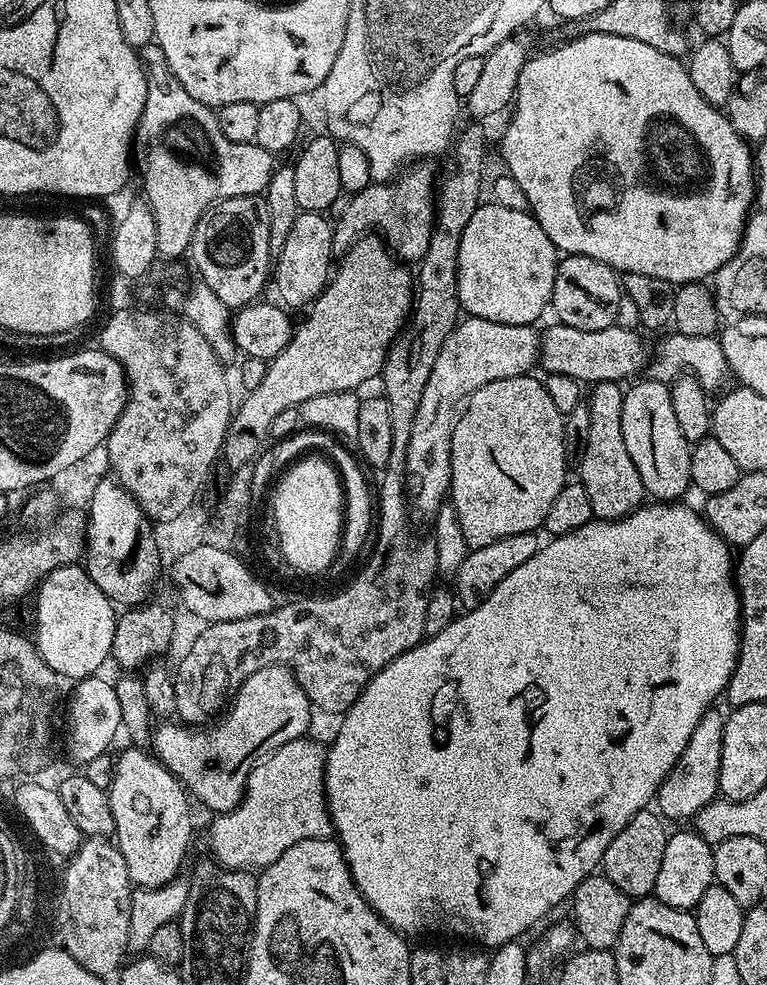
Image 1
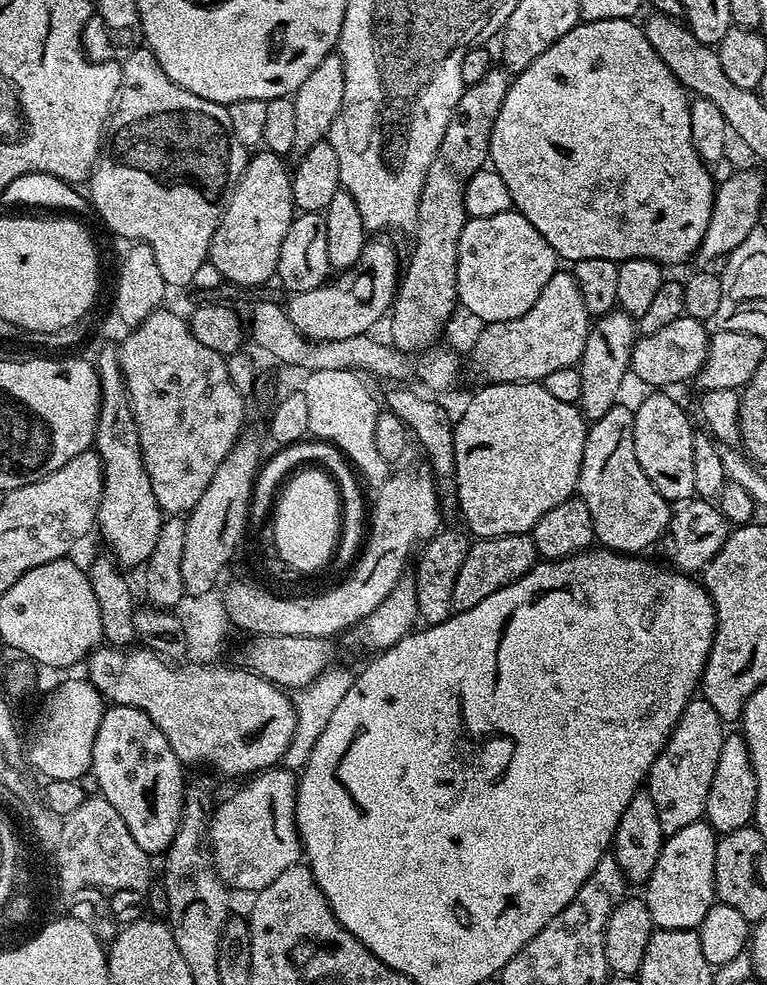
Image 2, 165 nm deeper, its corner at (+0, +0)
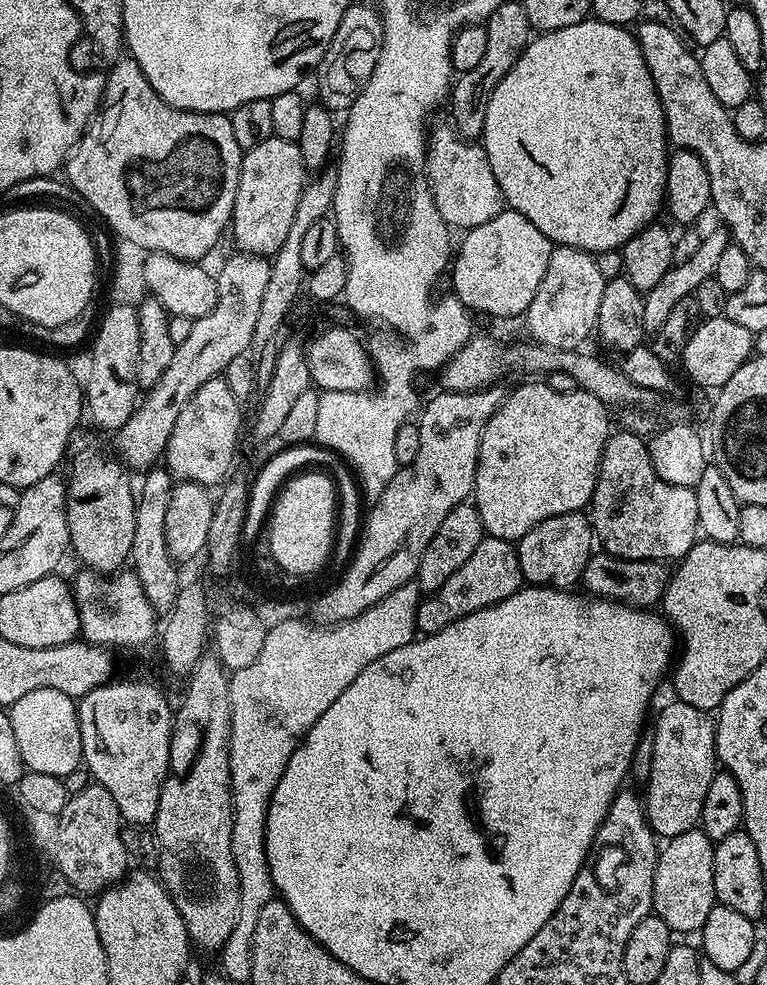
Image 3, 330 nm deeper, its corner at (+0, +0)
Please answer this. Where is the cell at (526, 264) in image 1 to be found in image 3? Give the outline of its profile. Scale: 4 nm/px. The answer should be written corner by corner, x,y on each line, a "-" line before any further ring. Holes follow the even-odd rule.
501,210
494,218
490,218
490,222
482,222
482,226
477,228
469,228
463,233
464,241
459,241
458,251
454,256
454,263
450,268
450,276
452,272
452,288
455,299
461,300
465,308
473,313
485,312
488,316
520,316
523,317
528,311
530,302
534,302
534,294
538,290
538,282
542,282
542,278
546,274
546,266
550,262
550,254
553,250
553,243
546,238
546,234
542,234
542,230
538,230
538,226
534,226
534,222
530,222
530,218
526,218
522,214
511,210

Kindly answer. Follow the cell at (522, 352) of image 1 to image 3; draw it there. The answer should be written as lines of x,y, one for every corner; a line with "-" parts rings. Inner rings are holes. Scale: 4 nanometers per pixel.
553,247
550,262
546,266
546,274
542,282
538,282
538,290
534,294
534,302
530,302
526,313
528,332
533,341
546,346
568,349
579,349
588,335
597,331
598,310
602,301
602,290
606,279
598,270
598,262
591,252
583,252
581,248

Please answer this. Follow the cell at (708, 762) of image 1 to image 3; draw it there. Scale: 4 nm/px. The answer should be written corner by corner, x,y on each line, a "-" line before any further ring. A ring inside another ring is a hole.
671,702
660,712
654,721
654,754
651,763
649,780
646,783
646,815
648,825
660,838
671,838
686,834
686,830
697,827
702,814
702,802
706,802
706,790
716,777
718,761
716,758
716,726
709,713
698,710
689,704

